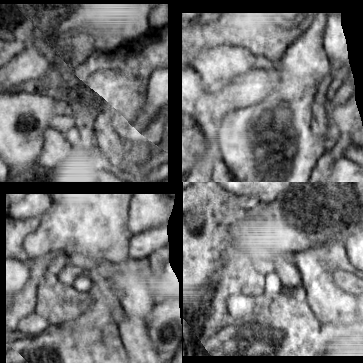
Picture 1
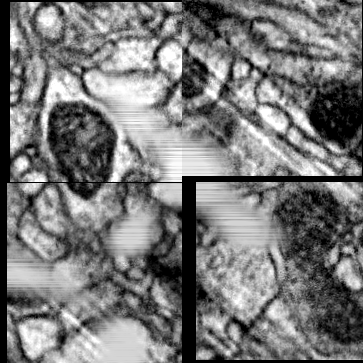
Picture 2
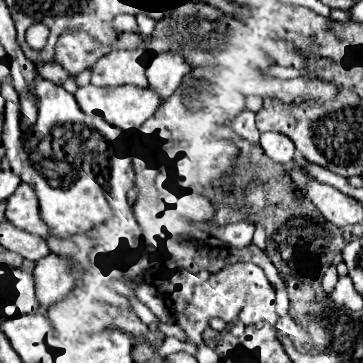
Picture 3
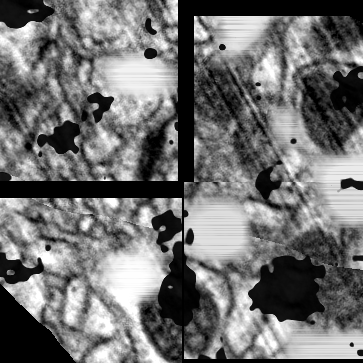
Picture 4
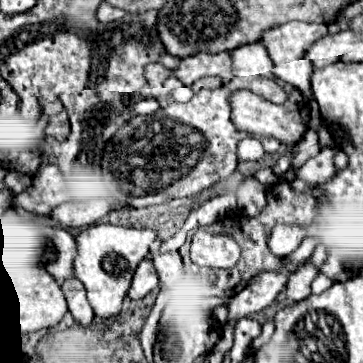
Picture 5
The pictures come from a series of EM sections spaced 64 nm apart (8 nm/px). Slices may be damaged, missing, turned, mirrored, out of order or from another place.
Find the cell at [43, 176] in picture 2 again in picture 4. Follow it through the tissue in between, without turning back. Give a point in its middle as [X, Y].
[105, 357]

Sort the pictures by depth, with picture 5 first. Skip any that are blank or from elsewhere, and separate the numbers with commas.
5, 1, 4, 3, 2

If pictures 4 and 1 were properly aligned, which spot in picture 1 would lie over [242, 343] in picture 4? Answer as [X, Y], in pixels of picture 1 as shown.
[253, 77]

